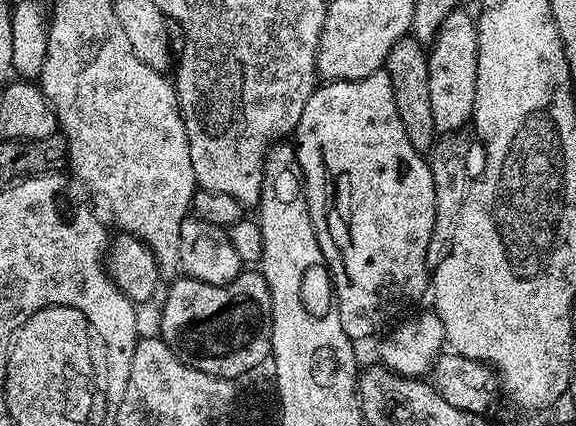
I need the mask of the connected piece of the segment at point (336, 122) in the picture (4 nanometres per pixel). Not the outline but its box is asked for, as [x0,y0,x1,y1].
[294,72,436,340]

